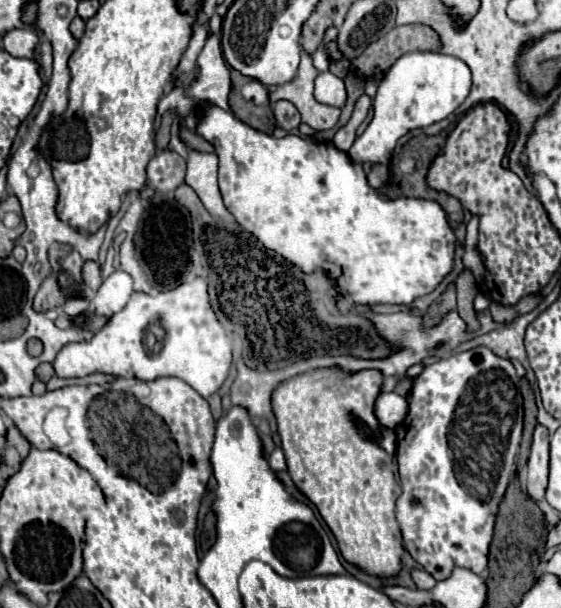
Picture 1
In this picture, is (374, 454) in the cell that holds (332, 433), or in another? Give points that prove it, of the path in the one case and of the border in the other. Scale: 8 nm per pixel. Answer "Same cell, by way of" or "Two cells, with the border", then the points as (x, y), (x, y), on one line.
Same cell, by way of (353, 439)

